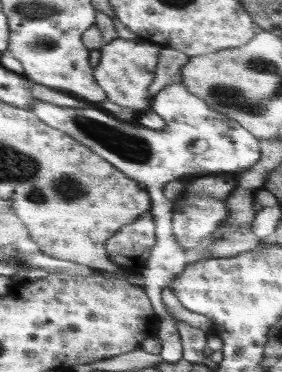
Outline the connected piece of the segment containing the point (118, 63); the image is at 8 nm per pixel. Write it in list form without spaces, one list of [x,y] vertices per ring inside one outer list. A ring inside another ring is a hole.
[[[115,38],[107,44],[103,44],[100,50],[100,61],[93,69],[95,81],[106,93],[106,99],[113,101],[115,105],[127,107],[138,117],[139,114],[154,109],[155,97],[149,95],[148,87],[153,81],[153,73],[159,57],[159,49],[163,46],[146,38],[138,42]]]

